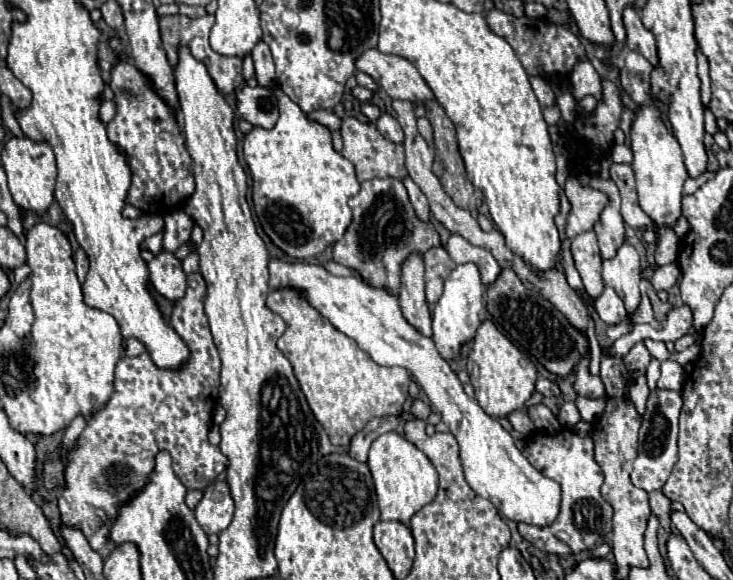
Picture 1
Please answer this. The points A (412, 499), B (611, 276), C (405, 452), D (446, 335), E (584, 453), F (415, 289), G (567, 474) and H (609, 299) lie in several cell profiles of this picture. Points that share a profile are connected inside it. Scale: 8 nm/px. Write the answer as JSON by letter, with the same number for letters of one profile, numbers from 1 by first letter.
{"A":1,"B":2,"C":1,"D":3,"E":4,"F":5,"G":4,"H":6}

